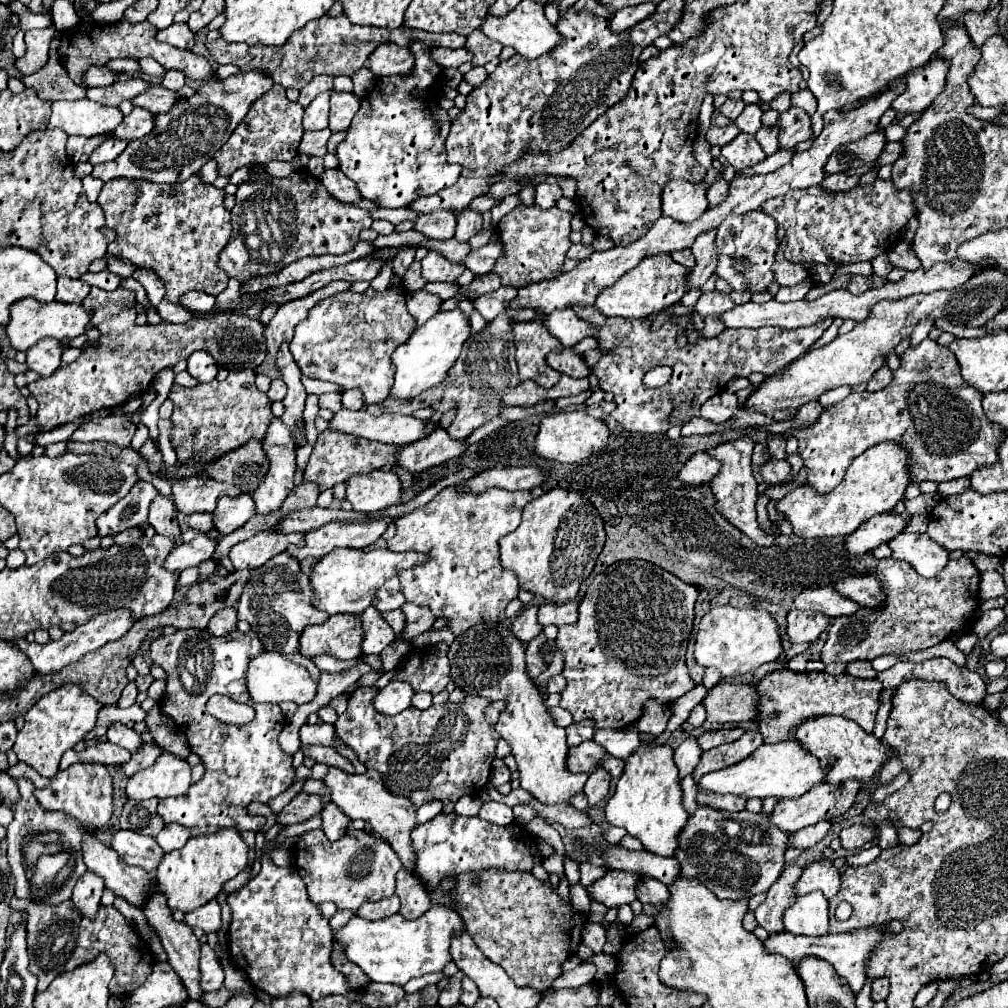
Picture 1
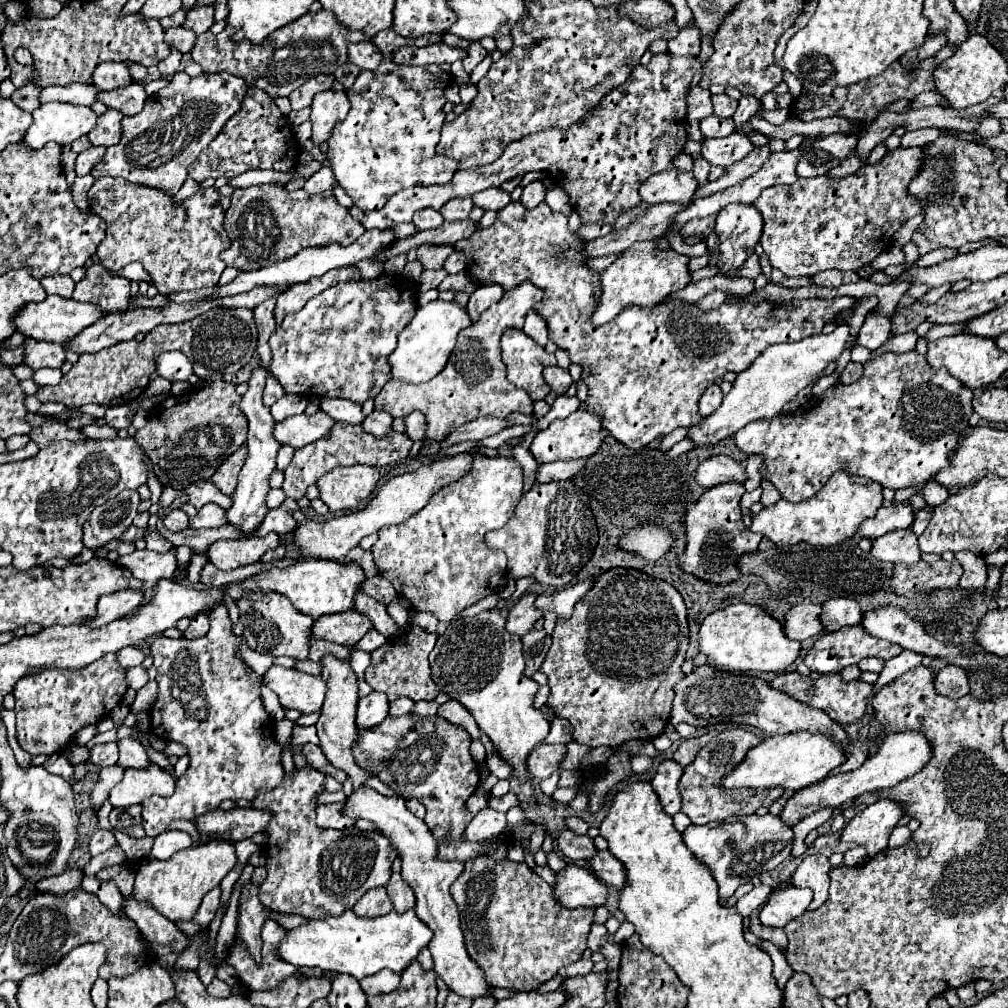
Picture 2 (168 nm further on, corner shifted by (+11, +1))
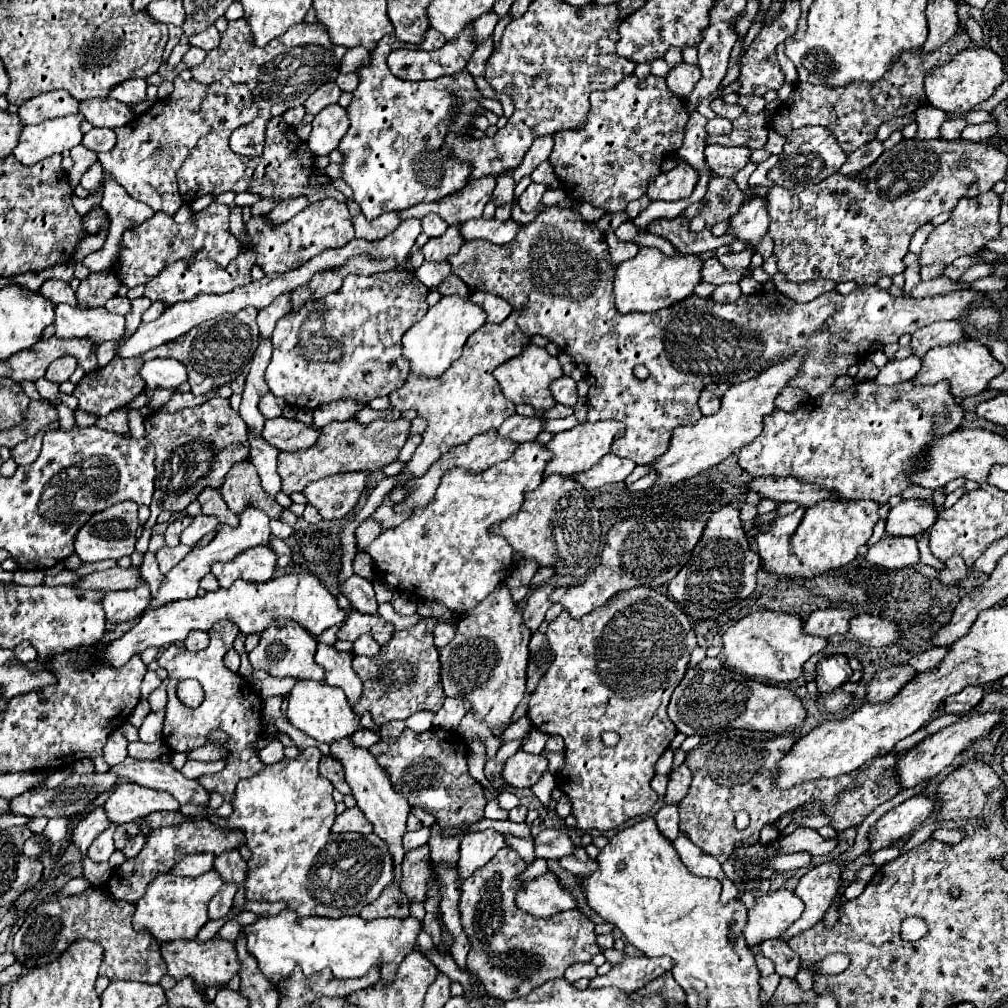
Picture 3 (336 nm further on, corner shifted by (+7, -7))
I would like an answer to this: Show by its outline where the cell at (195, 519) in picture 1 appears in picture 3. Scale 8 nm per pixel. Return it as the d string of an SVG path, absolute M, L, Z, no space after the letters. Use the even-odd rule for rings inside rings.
M183 513L179 519L175 519L173 523L169 523L169 527L165 531L165 545L167 547L175 547L179 543L179 535L189 525L189 521L191 521L191 517L187 513Z

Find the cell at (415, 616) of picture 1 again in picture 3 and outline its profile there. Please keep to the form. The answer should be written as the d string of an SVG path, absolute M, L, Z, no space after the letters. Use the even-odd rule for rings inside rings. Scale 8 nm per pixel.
M447 623L435 625L435 647L437 649L443 649L453 637L455 637L455 625L447 625Z

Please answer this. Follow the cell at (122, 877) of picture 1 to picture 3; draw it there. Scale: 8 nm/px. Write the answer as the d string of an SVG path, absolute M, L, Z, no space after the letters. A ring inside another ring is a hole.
M195 939L193 941L173 941L173 945L165 945L165 949L161 949L161 955L167 963L169 975L177 981L191 977L197 991L201 991L203 987L217 987L217 989L227 987L231 977L237 975L241 969L233 943L227 943L221 939L209 939L205 943L199 943Z

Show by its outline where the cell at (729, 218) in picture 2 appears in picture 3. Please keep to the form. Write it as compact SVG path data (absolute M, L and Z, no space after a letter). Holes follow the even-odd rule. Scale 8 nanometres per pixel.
M753 197L741 205L741 209L731 217L729 235L747 243L747 249L757 249L757 243L769 229L767 205L761 197Z

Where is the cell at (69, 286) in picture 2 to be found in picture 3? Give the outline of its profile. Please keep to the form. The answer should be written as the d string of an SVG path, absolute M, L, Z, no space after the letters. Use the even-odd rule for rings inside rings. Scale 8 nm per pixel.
M49 279L41 285L39 293L43 297L47 297L49 301L53 301L55 305L57 303L69 303L69 305L77 305L77 297L71 289L71 285L67 281L59 281L59 279Z

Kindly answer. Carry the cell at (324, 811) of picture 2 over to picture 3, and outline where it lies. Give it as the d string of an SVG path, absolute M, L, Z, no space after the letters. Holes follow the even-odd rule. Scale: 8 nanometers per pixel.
M355 805L351 809L345 809L341 815L337 815L335 823L333 823L333 831L335 833L345 833L345 831L355 831L361 835L373 833L373 827L369 821L365 821L365 815L361 813L361 809Z

